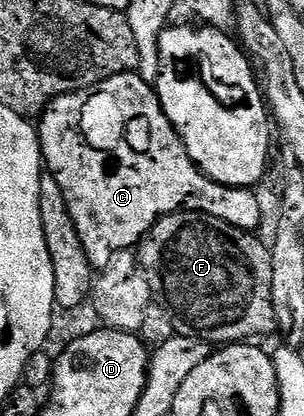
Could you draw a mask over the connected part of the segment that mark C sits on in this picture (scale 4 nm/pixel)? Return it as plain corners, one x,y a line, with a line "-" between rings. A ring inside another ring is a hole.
139,73
110,75
95,87
57,97
38,120
37,130
41,158
46,170
54,175
63,191
71,220
75,222
81,245
92,268
103,269
112,255
134,248
158,219
172,215
187,204
190,210
224,219
229,225
252,232
263,219
263,211
259,208
259,199
254,190
223,187
220,191
195,166
195,162
187,156
175,126
165,117
154,86
146,83

